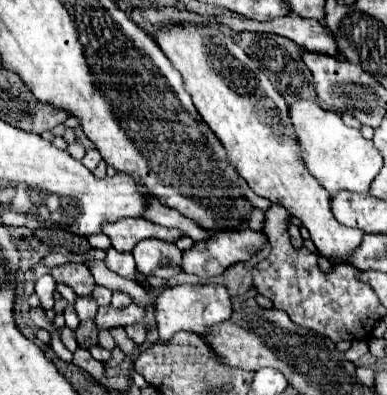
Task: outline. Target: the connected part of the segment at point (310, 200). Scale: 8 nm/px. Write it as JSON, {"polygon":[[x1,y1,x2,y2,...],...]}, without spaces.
{"polygon":[[163,26,157,32,157,44,183,76,185,90,191,94,197,112,201,114,205,124,211,126,213,134,217,134,217,138,223,142,227,162,235,166,237,174,247,180,249,188,257,196,267,198,273,204,281,204,289,214,299,218,301,224,309,230,311,240,323,258,347,262,349,254,353,254,353,250,357,250,357,246,363,242,365,232,347,228,333,216,329,192,313,178,313,174,309,174,309,170,305,170,301,146,297,144,293,122,289,118,289,106,269,82,265,72,233,42,233,38,225,36,221,30,215,30,215,26]]}

